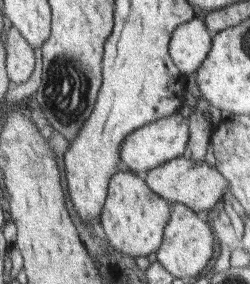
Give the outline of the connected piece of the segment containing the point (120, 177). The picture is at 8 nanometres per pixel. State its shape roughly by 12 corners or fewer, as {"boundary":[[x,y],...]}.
{"boundary":[[143,175],[110,179],[98,222],[134,258],[158,251],[173,205]]}

